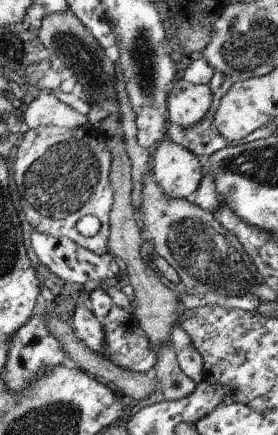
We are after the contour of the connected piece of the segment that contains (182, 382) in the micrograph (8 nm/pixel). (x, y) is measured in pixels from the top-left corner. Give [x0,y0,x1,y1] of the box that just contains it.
[153,344,197,401]

